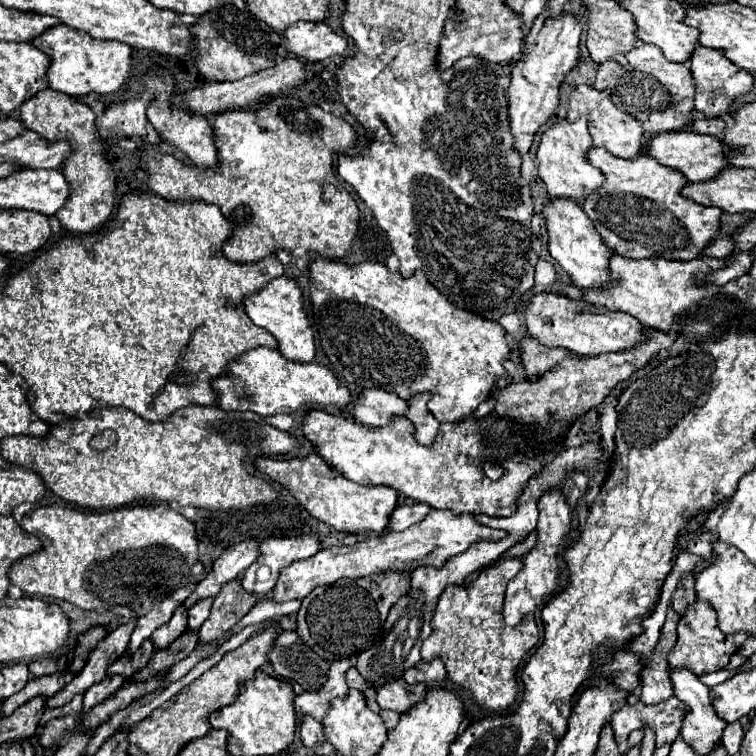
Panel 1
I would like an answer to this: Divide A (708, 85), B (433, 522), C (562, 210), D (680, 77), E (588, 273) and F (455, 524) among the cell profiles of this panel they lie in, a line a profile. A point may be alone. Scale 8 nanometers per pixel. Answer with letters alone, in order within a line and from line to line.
A
B F
C E
D

